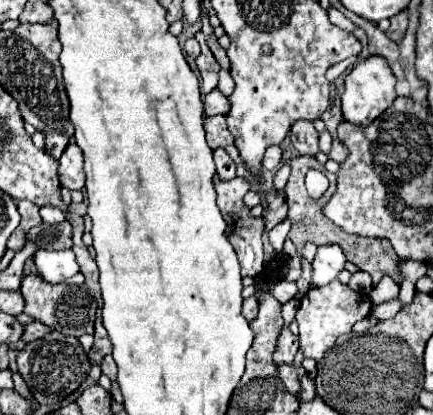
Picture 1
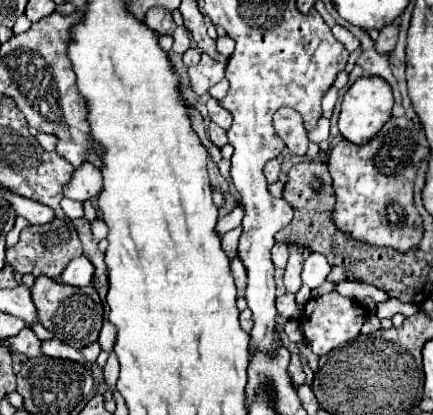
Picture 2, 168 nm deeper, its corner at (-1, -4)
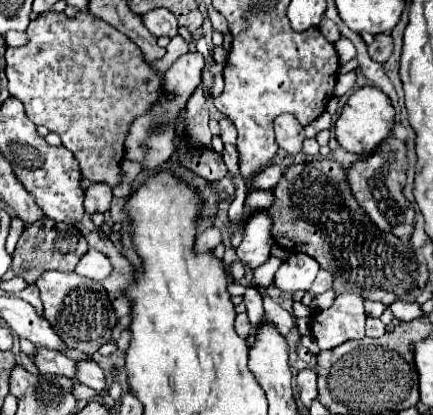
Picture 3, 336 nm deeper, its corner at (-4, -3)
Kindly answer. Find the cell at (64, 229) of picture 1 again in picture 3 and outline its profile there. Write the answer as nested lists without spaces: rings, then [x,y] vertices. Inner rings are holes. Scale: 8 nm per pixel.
[[[38,219],[32,225],[26,225],[24,233],[18,239],[16,251],[14,251],[14,263],[12,269],[18,277],[22,277],[26,283],[36,283],[36,279],[44,273],[44,271],[62,271],[62,273],[72,273],[76,263],[82,259],[82,255],[88,251],[86,239],[84,235],[68,223],[58,223],[54,219]]]

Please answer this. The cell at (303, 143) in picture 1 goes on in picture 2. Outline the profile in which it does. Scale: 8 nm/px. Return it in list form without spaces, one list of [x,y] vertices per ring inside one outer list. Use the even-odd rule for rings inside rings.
[[[279,108],[273,116],[273,126],[291,154],[305,156],[307,146],[309,146],[307,130],[303,128],[301,116],[293,108]]]

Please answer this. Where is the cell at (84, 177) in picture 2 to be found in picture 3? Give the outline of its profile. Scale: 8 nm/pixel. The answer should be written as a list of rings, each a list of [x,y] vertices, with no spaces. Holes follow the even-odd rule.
[[[92,183],[86,191],[84,191],[84,209],[86,213],[106,213],[112,201],[112,187],[108,183]]]

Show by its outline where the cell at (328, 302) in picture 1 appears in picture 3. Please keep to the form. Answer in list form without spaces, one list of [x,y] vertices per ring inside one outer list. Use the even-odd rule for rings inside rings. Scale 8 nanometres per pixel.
[[[342,293],[336,297],[332,307],[312,317],[310,331],[322,351],[338,347],[344,341],[364,337],[366,313],[362,303],[364,299],[360,295]]]

